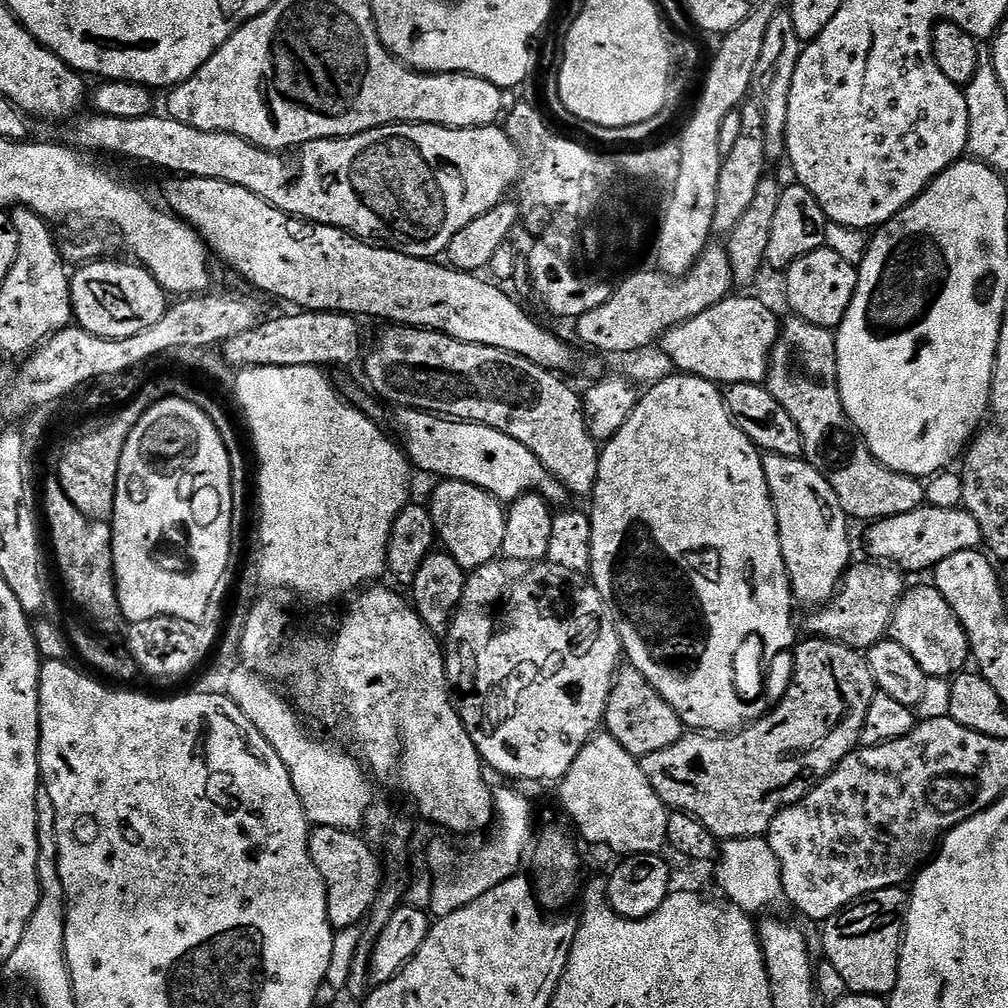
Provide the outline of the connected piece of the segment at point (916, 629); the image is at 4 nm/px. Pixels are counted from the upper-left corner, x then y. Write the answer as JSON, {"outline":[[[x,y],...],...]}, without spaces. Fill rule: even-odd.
{"outline":[[[935,586],[905,591],[892,619],[890,639],[906,649],[928,676],[951,678],[965,671],[964,663],[970,660],[966,630]]]}

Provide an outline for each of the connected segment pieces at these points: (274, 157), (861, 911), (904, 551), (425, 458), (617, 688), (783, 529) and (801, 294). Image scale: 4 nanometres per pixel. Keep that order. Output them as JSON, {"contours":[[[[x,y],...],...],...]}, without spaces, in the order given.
{"contours":[[[[149,114],[142,118],[84,115],[79,115],[67,125],[67,143],[77,149],[125,156],[128,160],[172,172],[168,174],[222,178],[226,182],[234,182],[234,186],[254,190],[254,194],[289,216],[330,226],[334,226],[334,222],[342,222],[338,220],[338,212],[328,212],[328,178],[322,178],[322,140],[306,142],[295,150],[277,154],[229,132],[203,132],[164,114]]],[[[903,887],[874,890],[823,925],[827,963],[842,974],[849,992],[887,997],[898,982],[900,945],[904,942],[904,921],[910,896]]],[[[963,506],[915,508],[910,514],[898,514],[869,523],[867,528],[864,544],[872,555],[869,557],[876,562],[887,562],[908,574],[935,569],[942,558],[950,558],[950,554],[959,552],[977,551],[984,543],[978,521]]],[[[401,407],[397,412],[396,422],[404,438],[402,447],[419,471],[421,468],[424,472],[433,472],[436,478],[472,483],[501,502],[511,502],[527,492],[534,492],[553,505],[565,503],[564,485],[548,473],[522,442],[514,442],[510,434],[502,434],[485,424],[470,424],[467,420],[449,420],[431,412],[420,412],[417,408]]],[[[631,666],[621,667],[616,674],[610,698],[606,702],[603,727],[631,756],[637,758],[674,746],[674,742],[681,740],[686,731],[674,706],[670,706],[670,702],[666,702],[666,698],[662,698],[662,694],[650,686],[645,676]]],[[[768,454],[764,456],[766,482],[778,518],[782,558],[792,583],[792,595],[811,606],[828,603],[836,595],[844,573],[853,563],[852,540],[848,537],[850,518],[838,502],[838,494],[822,478],[816,467],[799,456]]],[[[825,246],[798,258],[798,262],[786,269],[786,276],[788,281],[784,284],[784,292],[788,295],[791,311],[814,326],[839,329],[854,298],[858,282],[857,265],[846,262],[846,258],[841,258]]]]}

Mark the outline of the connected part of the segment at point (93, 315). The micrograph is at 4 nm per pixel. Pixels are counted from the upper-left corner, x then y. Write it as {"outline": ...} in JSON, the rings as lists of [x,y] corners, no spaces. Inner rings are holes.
{"outline":[[[101,258],[77,267],[72,277],[72,314],[75,323],[107,340],[130,338],[158,322],[168,311],[164,287],[139,263],[119,264]]]}

